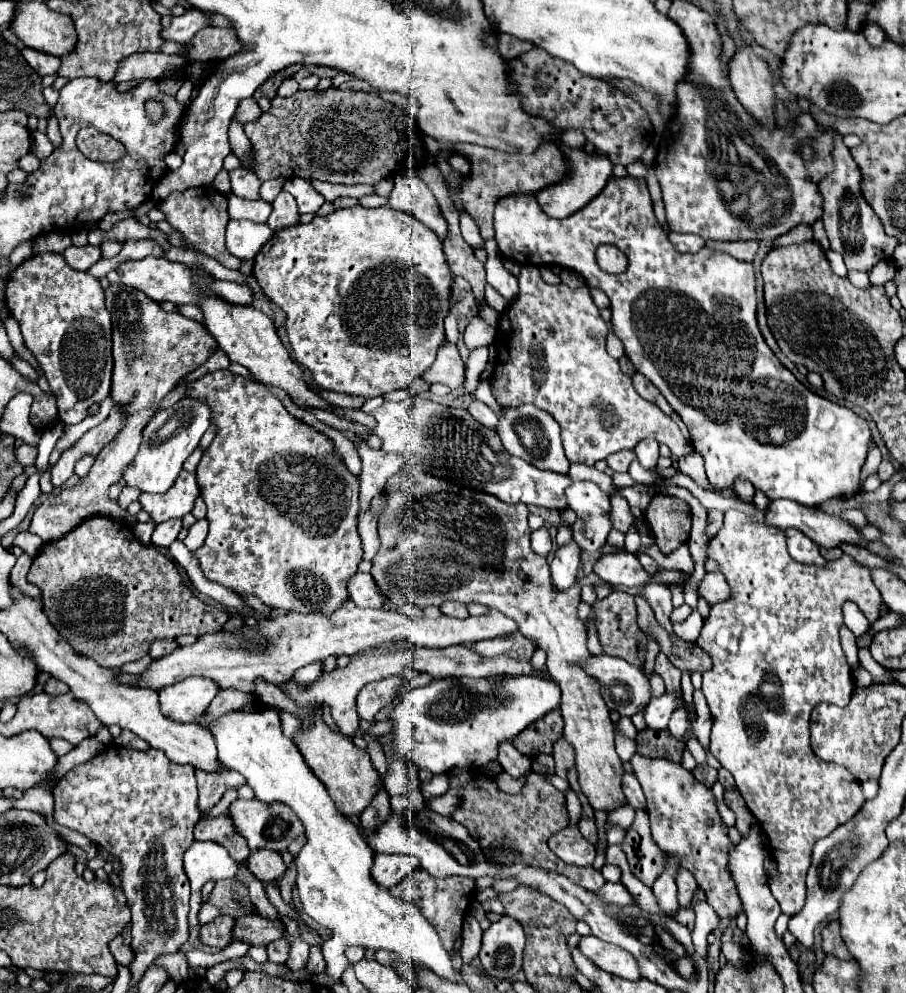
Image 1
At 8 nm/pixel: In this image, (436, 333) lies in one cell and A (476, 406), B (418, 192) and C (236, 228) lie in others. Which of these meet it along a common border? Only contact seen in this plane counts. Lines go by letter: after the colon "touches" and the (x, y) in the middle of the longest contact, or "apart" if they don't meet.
A: apart
B: touches (417, 219)
C: touches (259, 250)

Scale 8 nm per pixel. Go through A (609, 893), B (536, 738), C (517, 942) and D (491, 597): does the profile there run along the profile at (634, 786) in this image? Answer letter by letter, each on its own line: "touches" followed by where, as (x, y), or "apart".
A: apart
B: apart
C: apart
D: touches (622, 788)

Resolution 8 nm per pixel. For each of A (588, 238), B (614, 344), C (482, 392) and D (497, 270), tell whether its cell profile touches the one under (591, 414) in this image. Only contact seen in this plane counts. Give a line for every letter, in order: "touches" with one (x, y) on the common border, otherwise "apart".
A: touches (532, 264)
B: touches (606, 349)
C: touches (494, 396)
D: touches (517, 290)

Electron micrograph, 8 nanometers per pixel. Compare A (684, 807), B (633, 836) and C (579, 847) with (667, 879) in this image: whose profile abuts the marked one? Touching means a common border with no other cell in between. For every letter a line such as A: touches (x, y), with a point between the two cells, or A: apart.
A: touches (677, 859)
B: touches (662, 871)
C: apart

